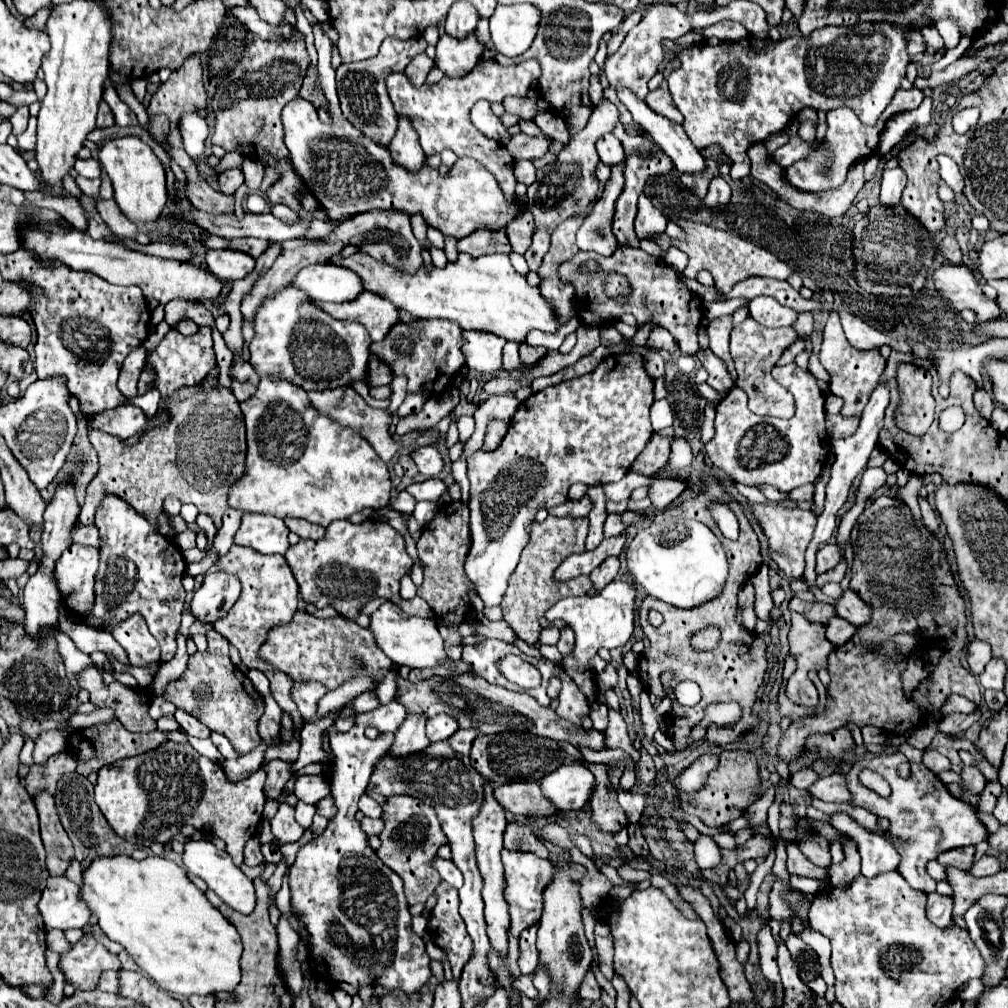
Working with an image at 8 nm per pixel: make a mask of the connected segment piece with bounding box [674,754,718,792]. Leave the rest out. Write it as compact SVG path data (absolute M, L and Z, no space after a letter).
M706 754L700 756L690 768L686 768L676 780L674 780L674 788L676 790L684 790L684 792L696 792L704 786L704 780L708 778L708 772L714 770L718 764L718 758L714 754Z

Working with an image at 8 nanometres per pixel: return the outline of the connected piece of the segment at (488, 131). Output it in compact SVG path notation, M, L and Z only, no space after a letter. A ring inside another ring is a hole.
M480 100L480 102L474 104L474 108L472 108L472 124L474 124L478 130L482 130L486 136L502 142L502 146L508 144L508 140L510 140L508 130L506 130L506 128L502 126L502 122L494 116L494 112L490 110L490 104L488 104L486 100Z

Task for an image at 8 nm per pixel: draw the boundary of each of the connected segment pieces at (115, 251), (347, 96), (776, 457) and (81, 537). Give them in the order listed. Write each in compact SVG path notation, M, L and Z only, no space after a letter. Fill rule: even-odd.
M50 226L50 228L24 228L22 230L22 246L26 250L36 252L46 264L48 260L60 260L72 270L88 270L98 274L100 278L108 280L110 284L120 284L120 286L138 286L142 288L144 296L150 300L158 300L162 306L174 298L182 300L218 300L222 294L222 282L202 270L196 268L190 262L178 262L178 260L164 260L158 256L148 256L136 250L130 250L122 244L110 244L104 240L94 240L86 232L80 230L64 230L60 226Z
M386 38L374 58L362 60L362 62L352 62L352 64L340 64L336 68L336 84L338 84L338 96L342 104L344 116L366 136L376 140L382 146L388 146L392 136L396 134L396 110L390 102L390 96L386 92L384 78L390 72L402 72L408 62L426 50L426 40L420 38L410 38L410 40L396 40L396 38Z
M794 362L774 366L771 374L796 398L796 414L790 420L760 418L748 409L746 393L734 387L716 406L716 436L706 444L706 452L712 464L736 482L748 486L772 484L782 492L790 492L802 484L814 482L826 462L830 446L824 428L824 392L818 388L816 378Z
M80 526L80 530L72 532L74 542L78 544L86 544L86 546L100 546L100 536L96 532L96 526Z

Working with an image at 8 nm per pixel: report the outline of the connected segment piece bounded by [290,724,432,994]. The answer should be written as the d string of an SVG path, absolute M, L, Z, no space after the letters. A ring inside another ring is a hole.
M356 724L346 734L330 728L328 736L336 756L332 796L338 814L320 836L298 850L296 862L290 868L292 912L306 924L310 936L310 968L330 988L346 982L352 986L382 986L388 992L402 990L414 994L430 980L430 956L426 954L424 940L412 930L412 916L400 876L368 846L368 836L354 818L358 798L366 792L372 768L390 750L394 734L380 734L376 740L370 740L364 728ZM346 936L356 950L346 950Z

